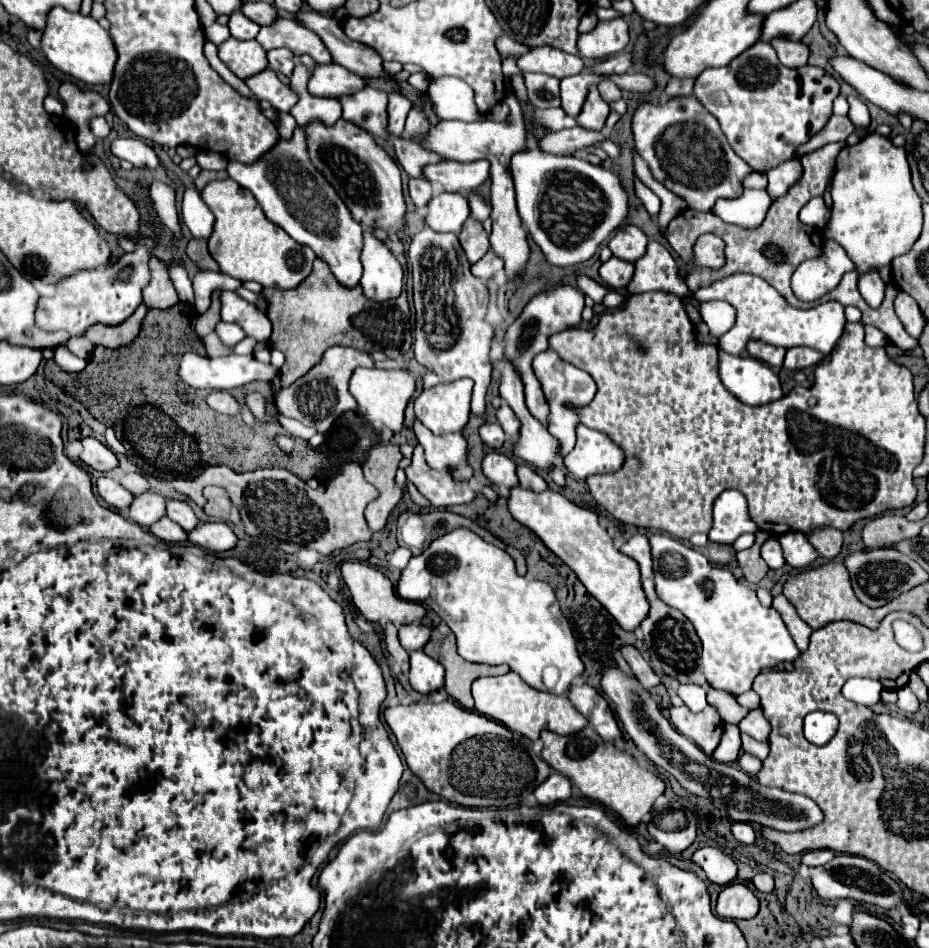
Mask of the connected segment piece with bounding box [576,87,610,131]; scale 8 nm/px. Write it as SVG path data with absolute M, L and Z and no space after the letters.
M592 87L592 91L588 93L588 99L580 111L580 115L576 117L578 125L584 127L584 129L590 129L590 131L602 131L604 123L606 123L606 117L610 113L610 107L608 103L604 103L598 95L598 89Z

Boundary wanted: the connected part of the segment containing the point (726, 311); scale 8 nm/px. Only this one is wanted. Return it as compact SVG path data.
M706 301L700 303L700 315L704 319L704 323L710 327L710 333L714 337L724 335L732 323L736 321L736 311L730 303L724 301Z

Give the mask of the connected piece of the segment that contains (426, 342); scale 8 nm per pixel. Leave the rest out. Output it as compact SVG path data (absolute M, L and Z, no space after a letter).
M424 227L414 235L410 243L410 259L408 259L412 279L414 279L414 305L416 305L416 343L414 355L416 361L436 375L440 375L446 383L454 379L472 379L474 395L472 395L472 413L482 415L486 411L486 391L490 385L490 343L492 343L492 327L486 323L486 307L488 307L488 289L486 285L470 273L470 263L464 255L464 249L456 237L456 233L438 233L430 227Z

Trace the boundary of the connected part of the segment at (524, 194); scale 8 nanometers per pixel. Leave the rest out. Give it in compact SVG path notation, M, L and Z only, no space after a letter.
M524 149L512 155L510 173L516 187L520 219L524 227L528 227L528 233L532 235L536 245L544 251L548 263L552 265L568 267L590 259L596 249L612 235L612 231L618 229L626 219L628 197L620 185L620 179L612 171L600 165L592 165L576 155L540 155L538 149Z

